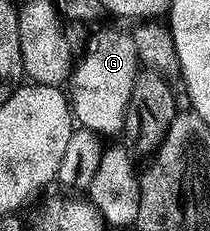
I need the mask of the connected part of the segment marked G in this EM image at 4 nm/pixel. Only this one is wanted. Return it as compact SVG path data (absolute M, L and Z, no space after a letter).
M106 27L89 36L80 52L82 60L73 64L68 80L70 110L79 128L87 127L98 135L114 135L126 126L132 85L140 70L138 50L125 30Z

